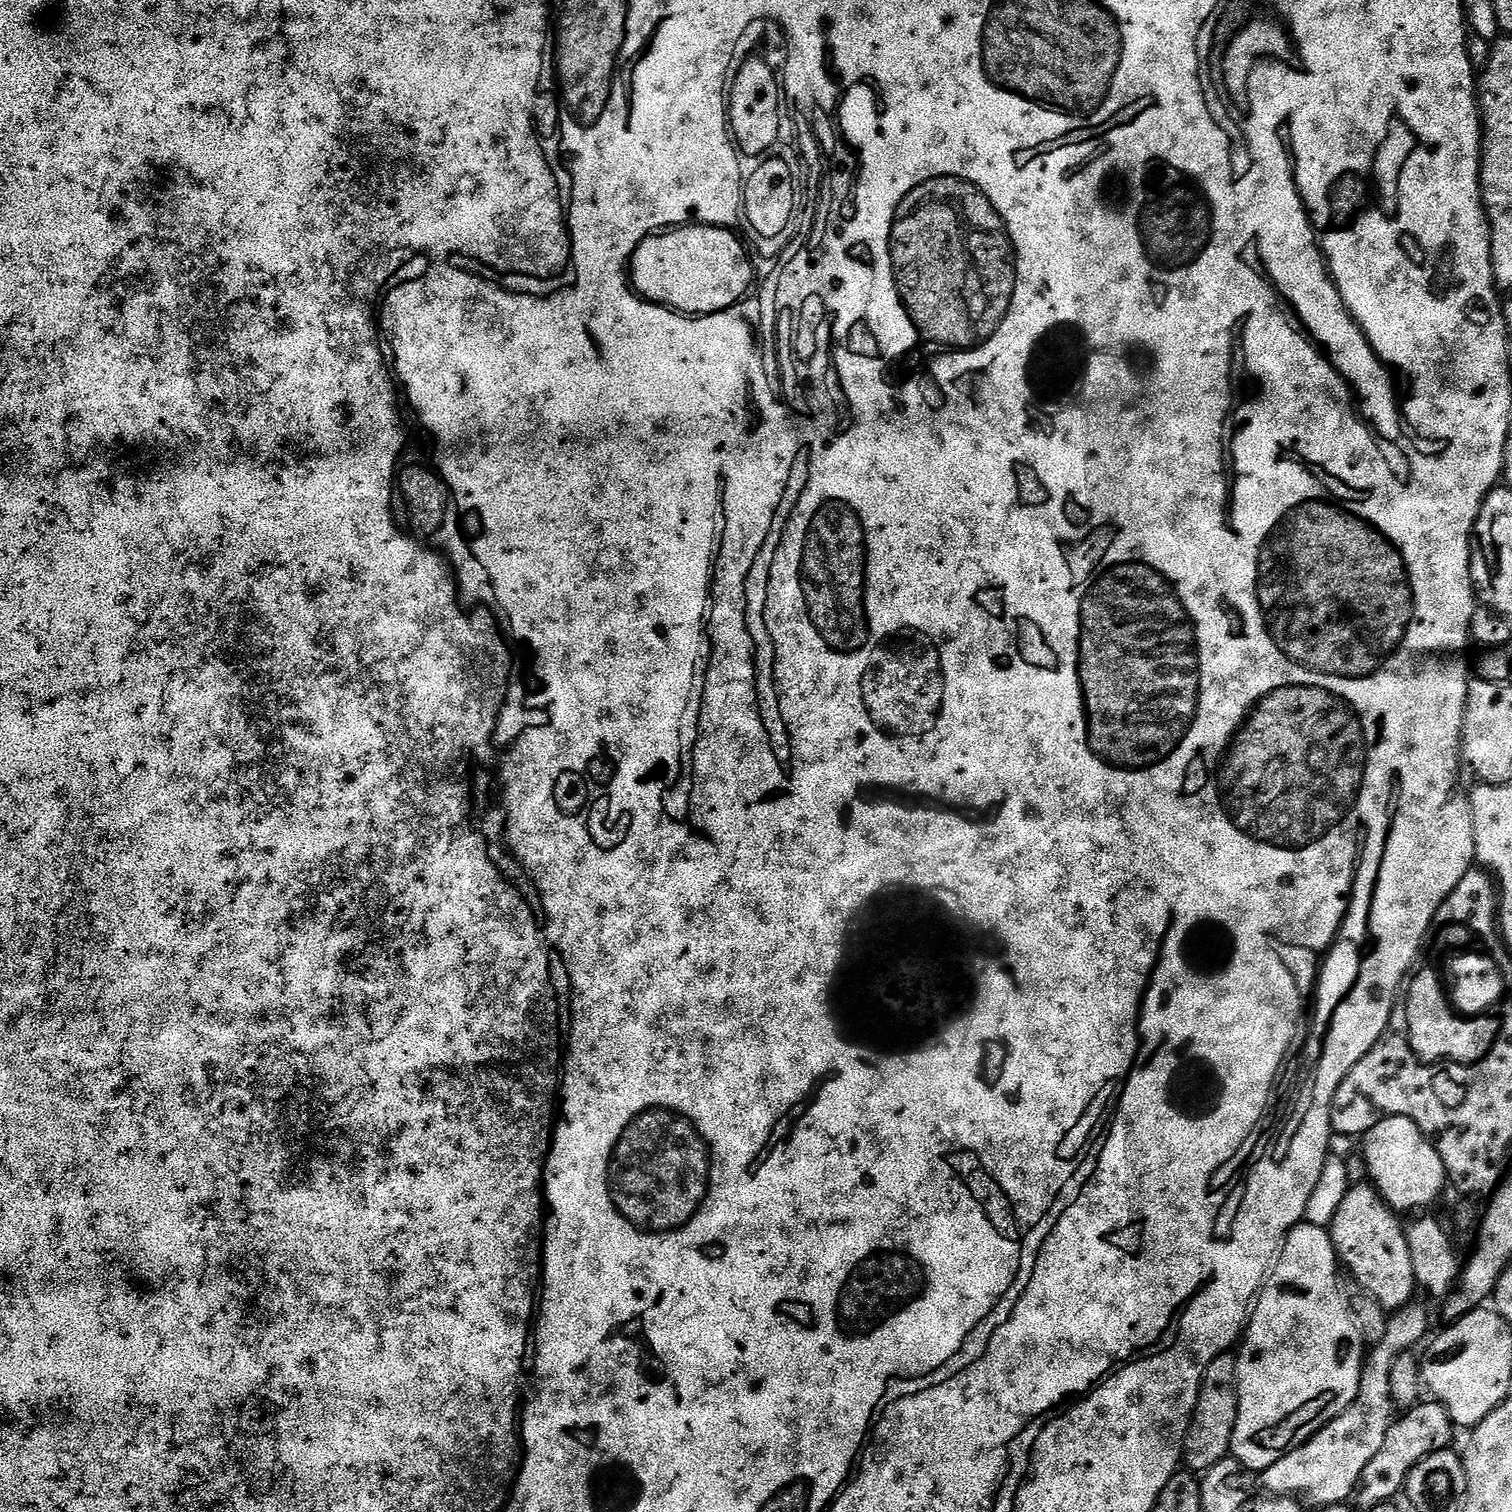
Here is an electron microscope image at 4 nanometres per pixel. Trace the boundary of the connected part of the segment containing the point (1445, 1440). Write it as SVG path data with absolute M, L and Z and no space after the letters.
M1421 1402L1403 1414L1397 1415L1386 1430L1386 1439L1374 1458L1370 1458L1370 1466L1366 1466L1363 1481L1358 1489L1358 1500L1364 1510L1371 1510L1379 1504L1395 1501L1401 1495L1404 1483L1408 1481L1410 1470L1422 1458L1435 1452L1445 1451L1452 1440L1454 1425L1447 1412L1435 1402Z

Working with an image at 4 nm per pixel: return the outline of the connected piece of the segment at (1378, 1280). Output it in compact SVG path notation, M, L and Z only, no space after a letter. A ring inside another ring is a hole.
M1365 1182L1349 1187L1330 1225L1339 1263L1348 1267L1347 1275L1385 1310L1405 1308L1413 1303L1412 1292L1417 1291L1406 1228L1403 1223L1400 1225L1400 1220L1371 1183Z

